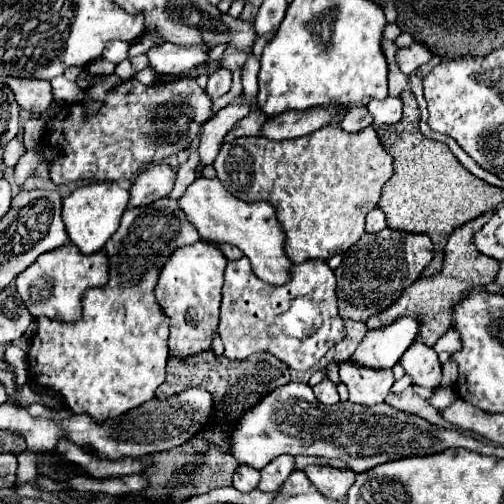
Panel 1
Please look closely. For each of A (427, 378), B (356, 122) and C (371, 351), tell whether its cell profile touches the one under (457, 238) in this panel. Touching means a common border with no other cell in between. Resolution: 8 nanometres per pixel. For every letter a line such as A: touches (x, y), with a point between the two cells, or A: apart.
A: touches (424, 343)
B: apart
C: touches (396, 321)

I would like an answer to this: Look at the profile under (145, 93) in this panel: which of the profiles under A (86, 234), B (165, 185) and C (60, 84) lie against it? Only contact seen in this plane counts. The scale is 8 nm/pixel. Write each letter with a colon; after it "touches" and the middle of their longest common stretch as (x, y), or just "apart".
A: touches (107, 180)
B: touches (155, 163)
C: touches (72, 104)

